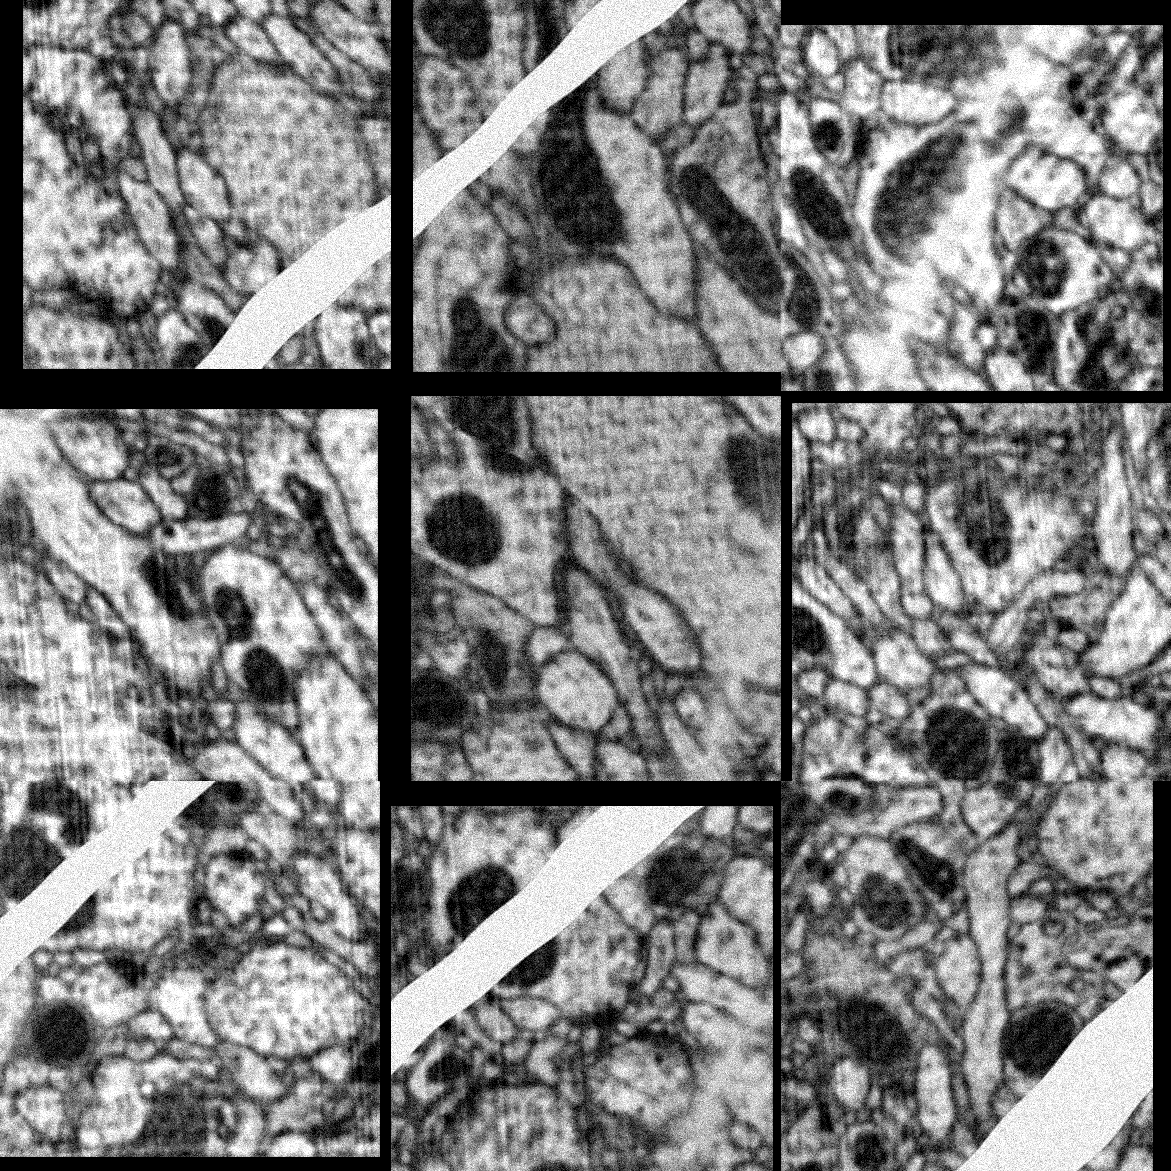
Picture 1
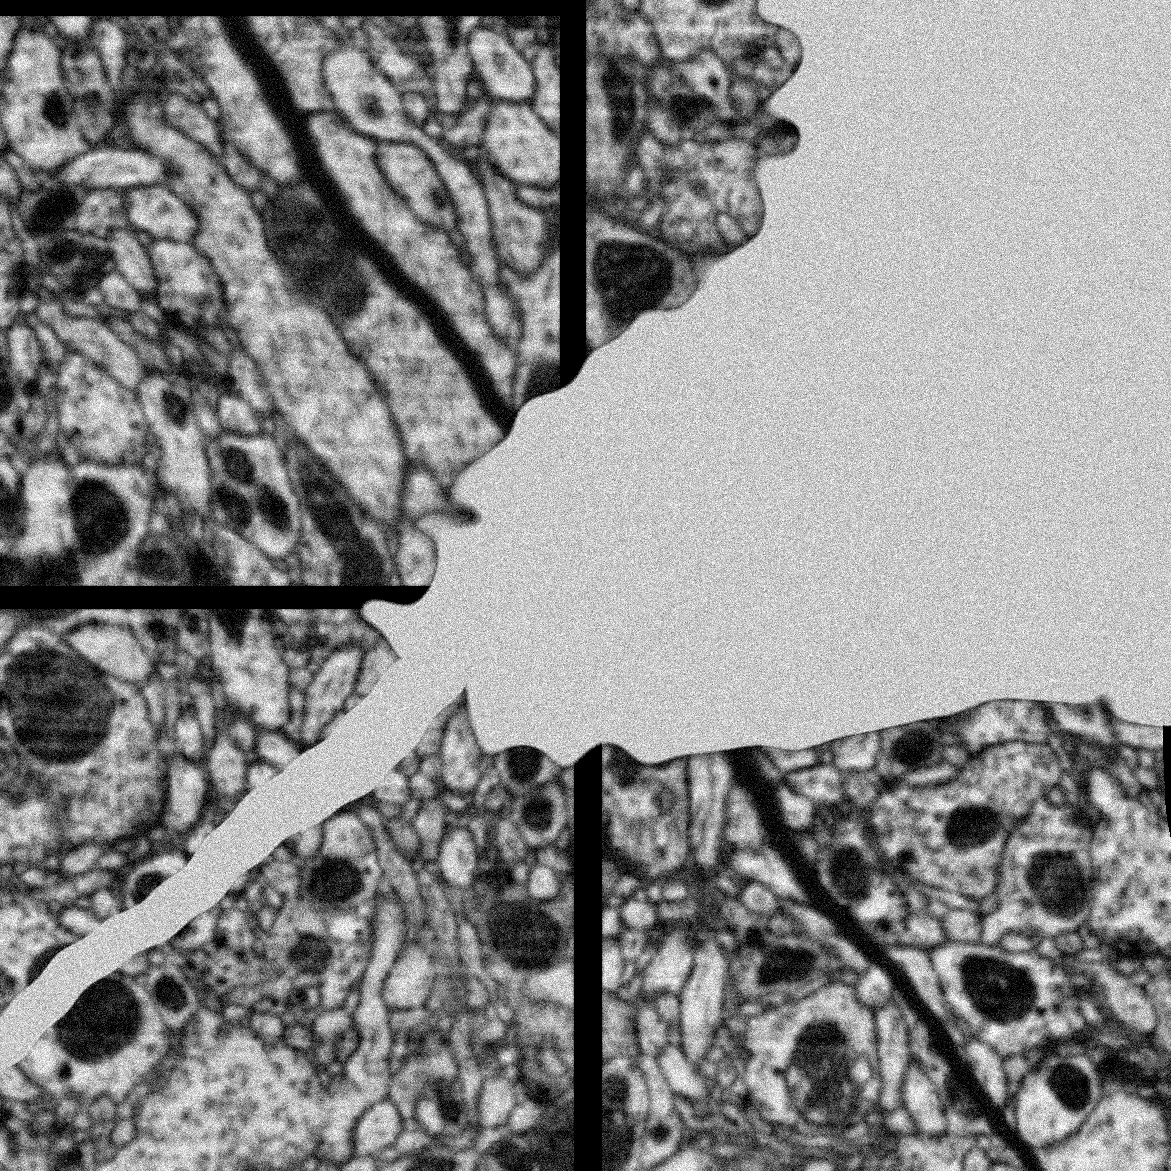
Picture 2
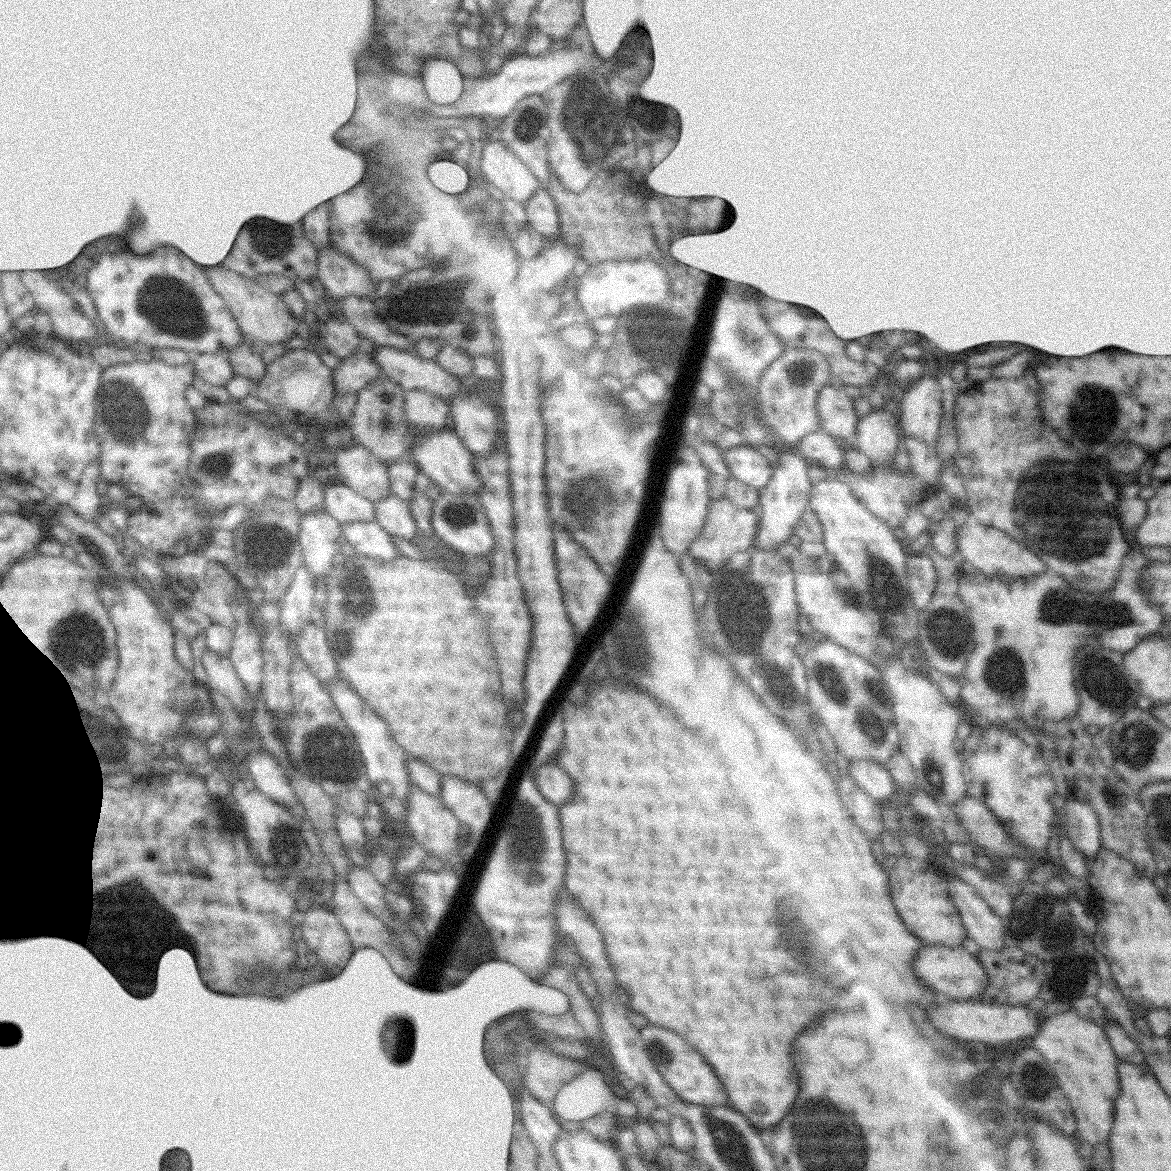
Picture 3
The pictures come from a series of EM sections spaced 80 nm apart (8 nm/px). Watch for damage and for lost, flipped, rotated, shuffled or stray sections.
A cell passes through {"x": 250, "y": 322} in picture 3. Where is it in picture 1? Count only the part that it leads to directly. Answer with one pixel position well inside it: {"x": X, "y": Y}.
{"x": 899, "y": 662}

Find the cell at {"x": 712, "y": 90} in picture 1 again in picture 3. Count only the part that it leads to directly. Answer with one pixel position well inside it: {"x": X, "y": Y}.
{"x": 783, "y": 502}

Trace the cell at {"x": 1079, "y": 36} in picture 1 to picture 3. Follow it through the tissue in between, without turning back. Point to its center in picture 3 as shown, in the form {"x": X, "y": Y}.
{"x": 1169, "y": 520}

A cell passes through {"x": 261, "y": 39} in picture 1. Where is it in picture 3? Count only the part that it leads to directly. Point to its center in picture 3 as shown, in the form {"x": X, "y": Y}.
{"x": 368, "y": 538}

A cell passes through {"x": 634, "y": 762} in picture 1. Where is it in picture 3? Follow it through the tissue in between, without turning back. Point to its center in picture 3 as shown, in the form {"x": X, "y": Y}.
{"x": 593, "y": 1163}

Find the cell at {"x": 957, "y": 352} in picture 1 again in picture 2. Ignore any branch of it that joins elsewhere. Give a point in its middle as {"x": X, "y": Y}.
{"x": 53, "y": 353}

